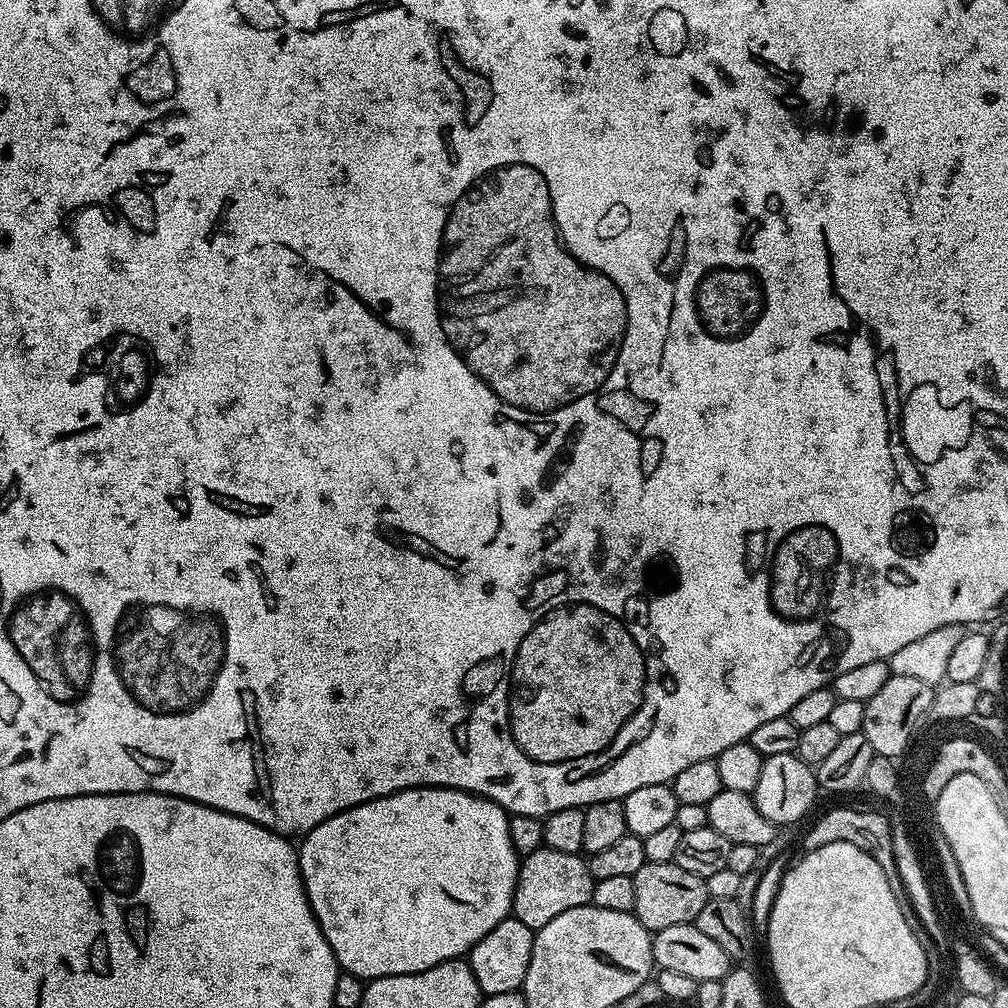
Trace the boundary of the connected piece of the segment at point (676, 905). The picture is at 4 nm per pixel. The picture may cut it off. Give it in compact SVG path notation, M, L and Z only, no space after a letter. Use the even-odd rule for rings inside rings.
M666 862L645 863L638 874L632 876L634 882L634 915L638 923L650 933L658 933L670 926L682 926L695 922L702 906L710 899L705 877L690 874L682 866Z

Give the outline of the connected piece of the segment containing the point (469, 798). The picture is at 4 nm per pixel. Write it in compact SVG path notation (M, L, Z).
M404 788L401 792L379 796L370 802L347 808L307 832L298 844L300 877L304 880L304 893L308 895L312 912L316 915L326 942L330 942L330 950L334 950L334 958L341 969L365 982L383 976L421 972L471 953L472 947L486 938L486 934L490 934L498 922L509 919L521 857L516 855L514 842L510 842L508 818L509 813L502 806L473 792L463 792L457 788Z

